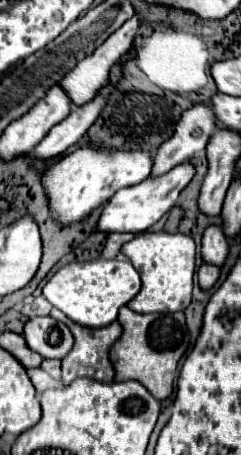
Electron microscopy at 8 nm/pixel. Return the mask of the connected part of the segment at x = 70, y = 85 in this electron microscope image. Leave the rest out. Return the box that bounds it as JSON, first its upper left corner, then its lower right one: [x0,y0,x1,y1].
[59,16,139,108]

